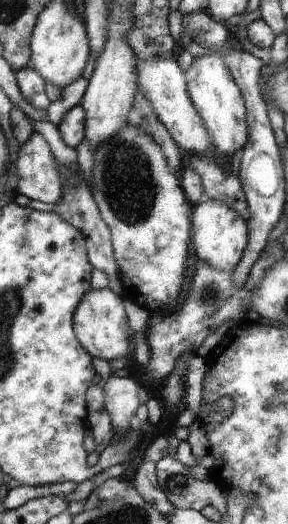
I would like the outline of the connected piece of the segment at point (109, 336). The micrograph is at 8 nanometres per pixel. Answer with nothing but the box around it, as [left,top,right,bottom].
[76,287,128,361]

